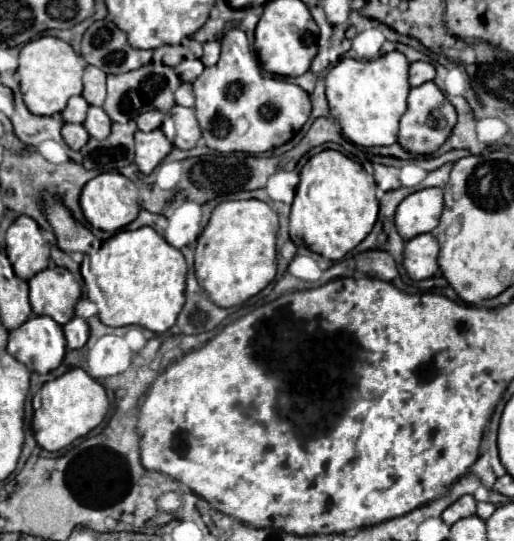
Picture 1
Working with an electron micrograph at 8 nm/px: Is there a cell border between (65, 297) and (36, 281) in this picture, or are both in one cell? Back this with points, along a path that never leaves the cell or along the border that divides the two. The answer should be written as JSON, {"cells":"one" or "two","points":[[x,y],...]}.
{"cells":"one","points":[[43,287]]}

